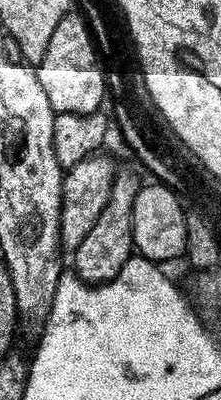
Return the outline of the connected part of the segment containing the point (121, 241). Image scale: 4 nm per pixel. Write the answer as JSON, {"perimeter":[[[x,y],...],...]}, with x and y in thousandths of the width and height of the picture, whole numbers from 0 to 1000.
{"perimeter":[[[525,428],[520,453],[493,475],[493,500],[475,505],[475,525],[457,525],[457,545],[421,555],[421,575],[385,585],[385,605],[330,625],[339,665],[330,680],[380,708],[403,713],[466,710],[529,695],[548,665],[602,638],[602,505],[620,495],[638,450],[593,430]]]}

